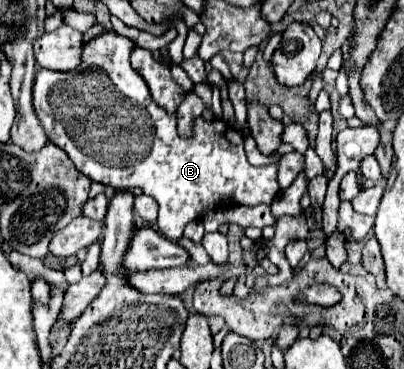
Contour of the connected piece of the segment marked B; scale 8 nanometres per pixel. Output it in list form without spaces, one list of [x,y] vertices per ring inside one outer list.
[[[114,31],[100,33],[98,37],[84,43],[80,67],[76,71],[50,71],[40,69],[34,79],[34,109],[46,131],[48,141],[66,151],[74,161],[76,169],[88,179],[112,187],[114,191],[130,191],[140,187],[144,195],[158,203],[158,227],[164,237],[178,239],[186,223],[200,221],[208,209],[218,205],[272,205],[274,197],[280,195],[276,179],[278,165],[252,167],[244,153],[244,137],[226,125],[222,119],[206,121],[202,115],[194,121],[190,137],[180,137],[176,115],[168,115],[152,99],[148,85],[142,75],[130,65],[130,53],[136,43]]]

